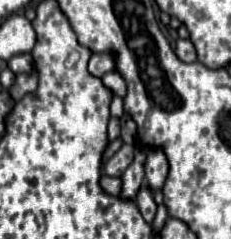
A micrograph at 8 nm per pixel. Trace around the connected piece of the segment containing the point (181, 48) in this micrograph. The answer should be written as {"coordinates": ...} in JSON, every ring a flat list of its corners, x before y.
{"coordinates":[[179,39,177,45,175,45,175,53,181,61,197,61,197,53,195,53,195,47,189,39]]}

